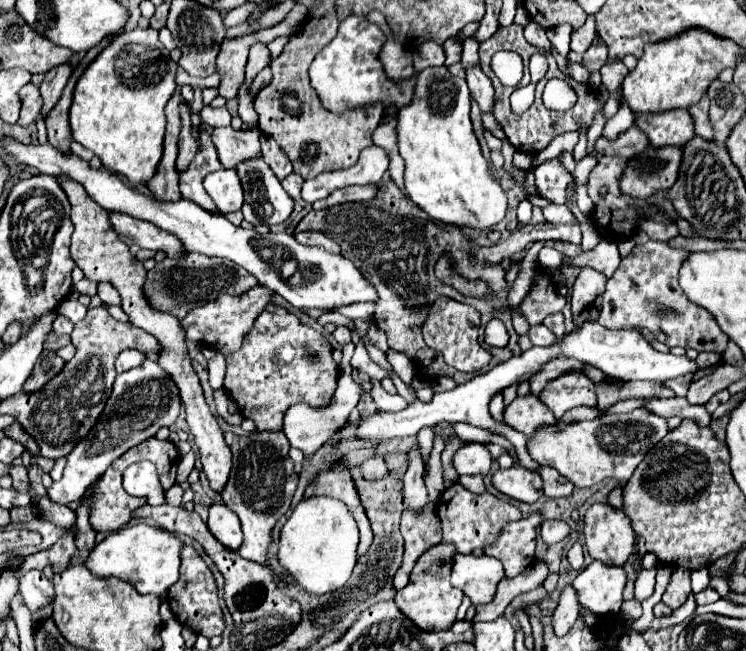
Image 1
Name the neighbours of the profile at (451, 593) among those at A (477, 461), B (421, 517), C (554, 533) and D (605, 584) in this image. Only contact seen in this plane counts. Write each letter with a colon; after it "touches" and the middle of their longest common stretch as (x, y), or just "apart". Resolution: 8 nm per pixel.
A: apart
B: touches (415, 564)
C: apart
D: apart

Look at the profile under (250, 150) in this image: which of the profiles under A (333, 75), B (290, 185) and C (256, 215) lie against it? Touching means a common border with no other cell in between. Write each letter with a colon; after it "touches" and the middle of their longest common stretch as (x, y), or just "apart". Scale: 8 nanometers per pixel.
A: apart
B: apart
C: touches (246, 159)

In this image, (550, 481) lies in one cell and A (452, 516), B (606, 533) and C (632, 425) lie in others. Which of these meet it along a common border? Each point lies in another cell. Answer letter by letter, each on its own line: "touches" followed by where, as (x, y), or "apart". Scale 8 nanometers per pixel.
A: apart
B: apart
C: touches (560, 473)

